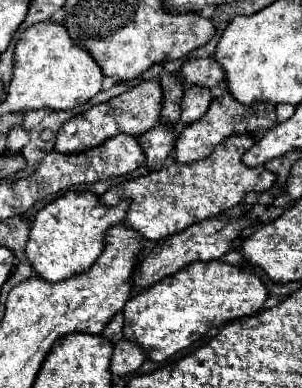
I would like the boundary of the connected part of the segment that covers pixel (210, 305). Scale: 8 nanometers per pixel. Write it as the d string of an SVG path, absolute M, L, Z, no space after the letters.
M192 262L180 272L140 290L124 306L124 338L138 344L146 358L164 362L172 354L200 340L212 328L258 312L268 292L258 276L224 262Z

